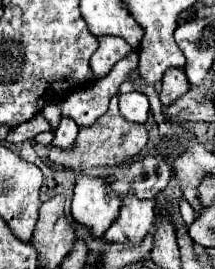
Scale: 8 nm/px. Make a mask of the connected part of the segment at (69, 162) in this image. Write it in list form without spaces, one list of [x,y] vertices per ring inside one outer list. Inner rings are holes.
[[[118,95],[112,97],[110,101],[110,109],[106,111],[106,115],[102,115],[94,125],[90,125],[88,129],[78,131],[78,137],[74,141],[74,145],[70,149],[62,149],[62,147],[52,147],[48,157],[50,161],[62,165],[64,169],[70,169],[74,173],[92,169],[92,167],[118,167],[128,163],[132,157],[140,155],[142,149],[148,143],[148,131],[144,125],[140,123],[130,123],[126,121],[120,111],[118,111]]]

